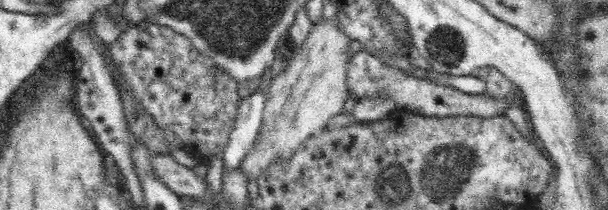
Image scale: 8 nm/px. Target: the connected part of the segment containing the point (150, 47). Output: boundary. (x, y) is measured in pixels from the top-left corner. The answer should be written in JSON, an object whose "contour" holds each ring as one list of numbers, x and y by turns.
{"contour":[[145,20,138,24,132,23,130,28,122,32,122,36,109,45,108,55,142,110,149,114,160,128,170,130,198,164,208,164,211,162,210,157,223,153,230,132,234,130,232,126,241,98,238,95,239,83,226,71,217,68,212,58,198,52,190,40,182,34,177,34,172,28,158,26]]}

